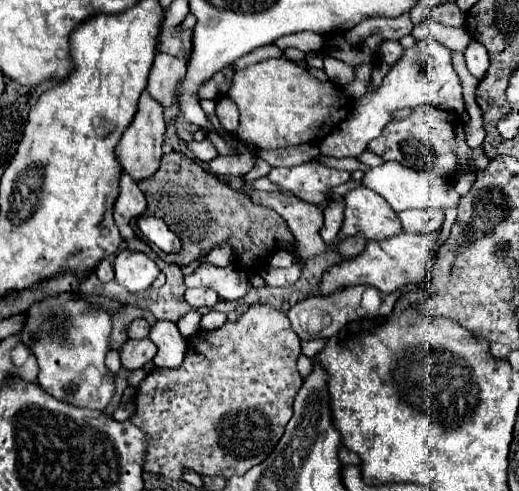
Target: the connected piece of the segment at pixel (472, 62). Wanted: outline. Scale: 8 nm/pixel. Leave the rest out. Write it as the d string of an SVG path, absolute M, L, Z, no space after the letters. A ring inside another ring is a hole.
M475 39L465 49L465 61L467 61L467 69L471 71L471 75L475 75L477 79L485 77L485 71L489 67L489 55L487 55L485 47L481 43L477 43Z

